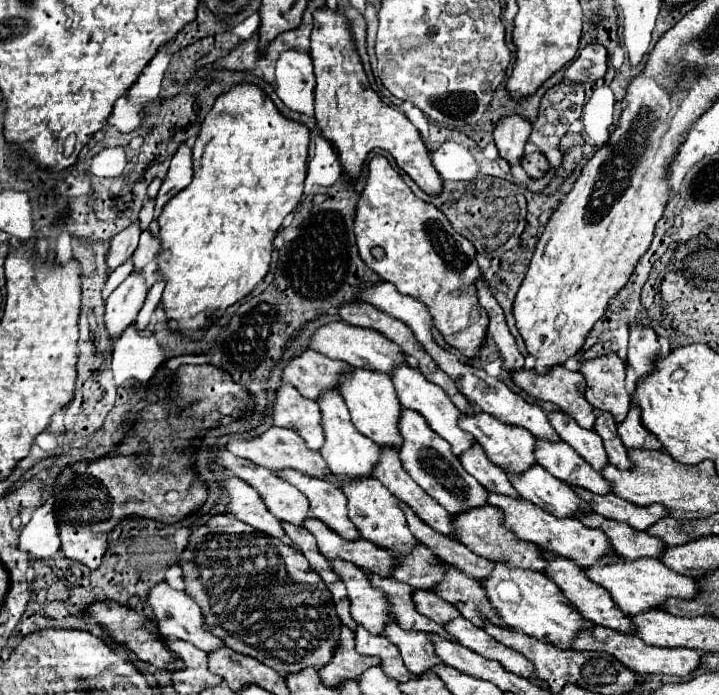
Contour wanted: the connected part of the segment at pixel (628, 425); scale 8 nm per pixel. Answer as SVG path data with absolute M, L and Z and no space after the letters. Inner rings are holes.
M631 405L631 411L627 413L627 419L623 423L619 423L617 431L619 431L619 437L621 437L621 441L627 449L663 451L661 441L639 423L639 407Z

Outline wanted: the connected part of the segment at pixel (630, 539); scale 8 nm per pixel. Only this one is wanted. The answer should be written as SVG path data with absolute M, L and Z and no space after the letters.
M585 513L579 515L581 523L593 529L601 529L613 543L613 549L631 561L641 559L641 557L659 557L667 545L659 539L649 535L647 531L637 531L631 529L629 525L623 525L619 521L607 521L605 517L599 517L597 513Z

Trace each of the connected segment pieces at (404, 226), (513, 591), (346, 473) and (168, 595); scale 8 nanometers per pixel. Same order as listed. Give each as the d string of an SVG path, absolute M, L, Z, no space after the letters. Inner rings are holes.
M381 155L369 163L367 185L357 203L355 237L367 267L383 281L391 281L399 293L421 301L447 345L459 349L469 359L479 355L487 337L489 317L477 301L475 281L483 277L475 259L477 251L471 241L451 227L435 205L421 201ZM377 247L383 249L381 259L373 255Z
M495 563L489 579L481 581L487 589L491 605L503 617L503 621L517 631L523 631L535 639L545 639L559 649L573 649L573 639L581 629L593 629L595 623L587 621L561 593L561 589L539 571L511 569L507 563Z
M323 393L321 399L317 399L319 407L321 407L321 415L323 415L323 431L325 431L325 445L321 449L323 459L327 461L331 473L335 477L339 477L341 483L345 481L353 481L353 479L361 479L361 477L371 477L373 469L379 463L379 453L381 449L377 445L371 445L371 441L367 441L367 437L363 437L351 423L349 417L349 409L343 401L343 397L339 393Z
M159 583L159 585L155 585L151 589L147 603L153 609L157 627L159 627L159 631L161 631L163 637L177 637L181 641L193 643L195 647L199 647L205 653L213 653L213 651L225 647L225 643L219 637L215 637L213 633L207 633L203 611L199 609L199 605L185 591L173 591L167 583Z

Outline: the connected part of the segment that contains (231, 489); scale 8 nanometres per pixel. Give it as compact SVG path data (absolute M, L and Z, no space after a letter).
M227 477L227 481L223 483L223 491L231 497L229 505L231 515L235 515L239 521L255 527L265 535L277 537L285 545L295 547L295 543L285 535L281 521L267 511L261 495L251 485L247 485L237 477Z

